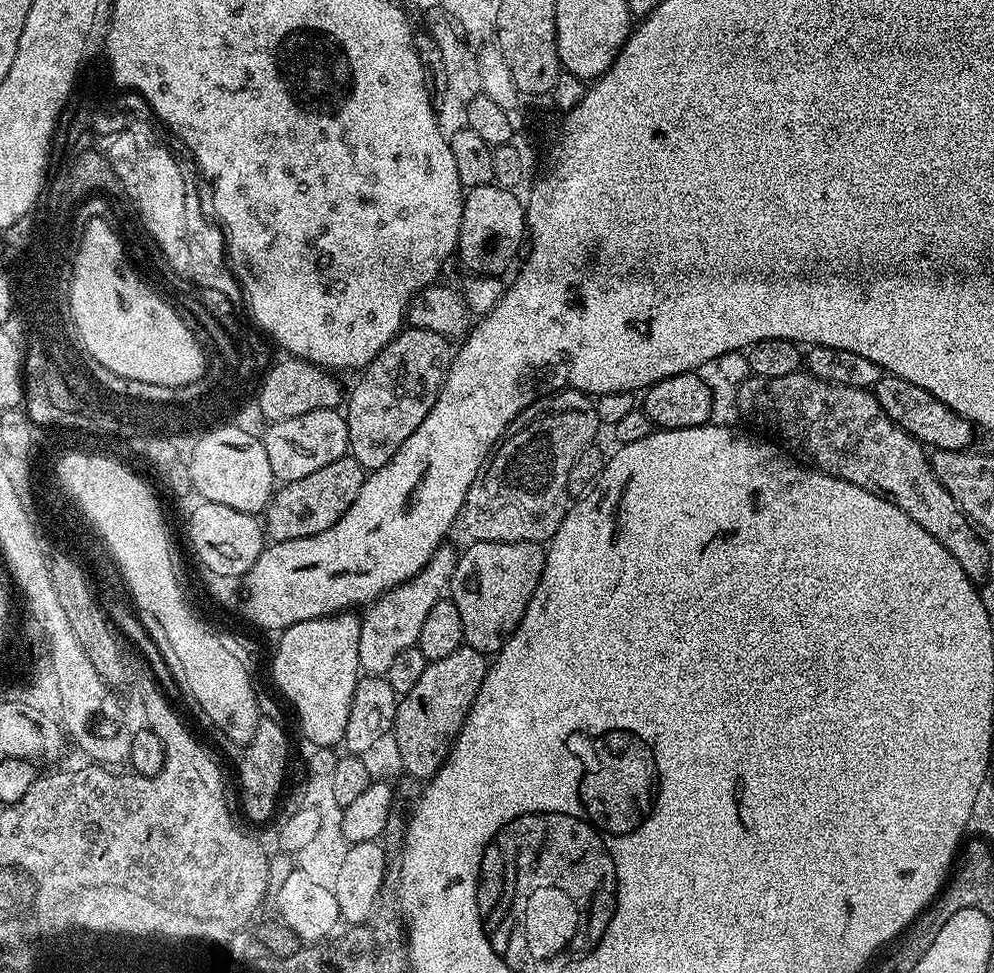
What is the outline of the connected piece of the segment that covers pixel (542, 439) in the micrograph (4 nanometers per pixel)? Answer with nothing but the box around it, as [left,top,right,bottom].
[462,388,601,544]

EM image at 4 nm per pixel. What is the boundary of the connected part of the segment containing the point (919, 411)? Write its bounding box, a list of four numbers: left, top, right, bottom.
[874,374,974,452]

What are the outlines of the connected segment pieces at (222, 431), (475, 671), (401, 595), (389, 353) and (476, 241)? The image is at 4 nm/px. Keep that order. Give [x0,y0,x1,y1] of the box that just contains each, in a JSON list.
[[186,426,274,514],[391,646,488,782],[355,542,458,677],[346,327,454,470],[458,182,526,277]]

